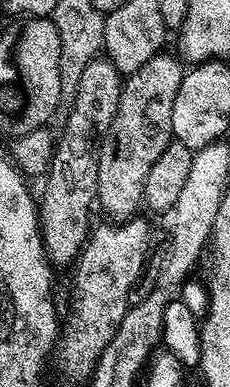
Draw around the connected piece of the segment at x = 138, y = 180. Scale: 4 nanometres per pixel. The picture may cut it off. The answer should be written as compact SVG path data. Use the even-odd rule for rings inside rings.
M168 51L155 53L138 71L123 78L118 111L98 155L98 191L96 201L109 213L113 222L127 221L137 216L144 199L146 175L158 160L158 155L174 139L170 119L174 112L174 95L182 83L185 66L179 56L171 57ZM181 65L181 66L180 66Z

